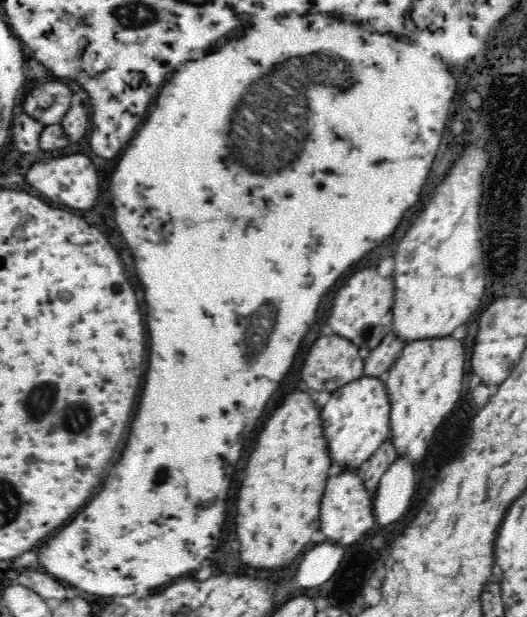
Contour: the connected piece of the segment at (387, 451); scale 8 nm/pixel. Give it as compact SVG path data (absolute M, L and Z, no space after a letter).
M388 437L380 445L380 448L357 468L370 492L374 491L374 487L379 484L384 472L398 456L399 454L394 448L394 440L392 440L392 437Z

